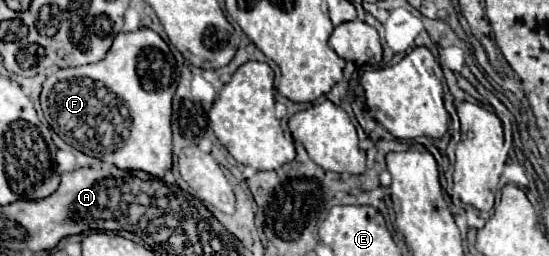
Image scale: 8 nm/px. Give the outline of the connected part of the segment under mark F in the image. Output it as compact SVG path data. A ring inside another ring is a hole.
M140 28L136 32L120 32L100 62L54 70L46 78L40 94L44 118L52 130L76 150L92 158L100 158L102 162L112 162L122 170L142 170L162 178L173 165L171 116L176 92L174 68L176 60L168 44L154 30Z

